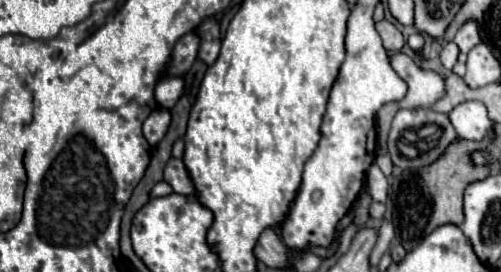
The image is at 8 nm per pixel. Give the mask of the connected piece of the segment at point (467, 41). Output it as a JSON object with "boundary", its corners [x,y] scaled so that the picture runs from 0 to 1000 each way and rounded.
{"boundary":[[[938,70],[934,85],[926,85],[926,92],[918,99],[918,114],[910,121],[906,151],[910,151],[910,165],[918,173],[922,195],[934,195],[942,173],[950,173],[950,165],[962,151],[962,143],[958,143],[958,92]]]}

